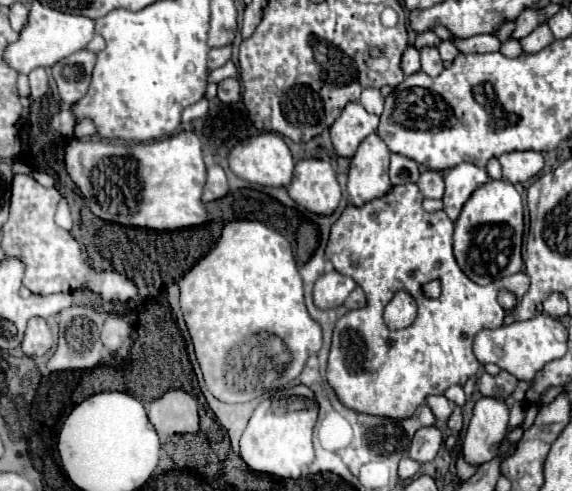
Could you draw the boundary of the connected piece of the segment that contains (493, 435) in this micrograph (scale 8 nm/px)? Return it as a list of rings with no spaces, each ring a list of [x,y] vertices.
[[[481,396],[463,440],[463,456],[471,464],[485,464],[497,456],[497,446],[505,440],[511,406],[499,398]]]

